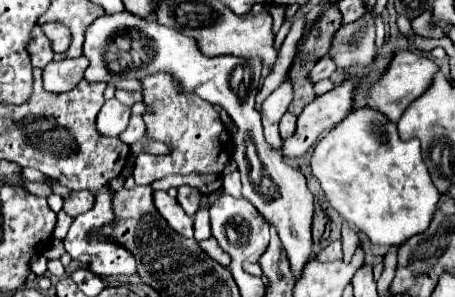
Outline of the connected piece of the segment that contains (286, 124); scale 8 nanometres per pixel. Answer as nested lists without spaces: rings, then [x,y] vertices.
[[[285,113],[285,115],[281,117],[281,121],[279,121],[279,131],[281,131],[281,137],[283,137],[283,139],[287,139],[287,137],[293,135],[293,131],[295,131],[295,121],[297,121],[297,117],[295,117],[293,113]]]

